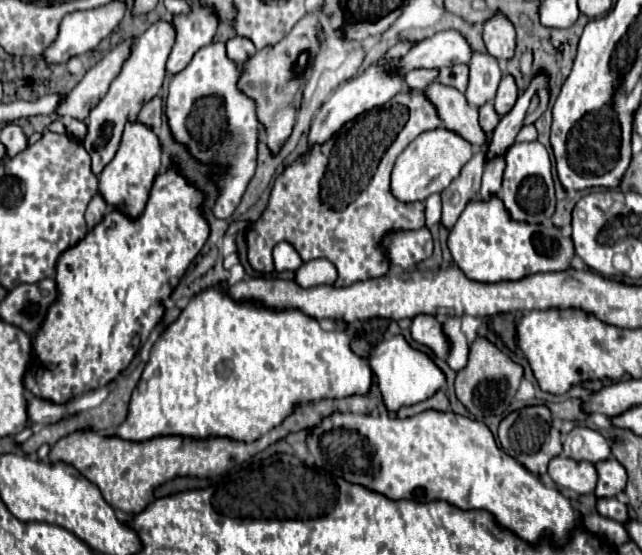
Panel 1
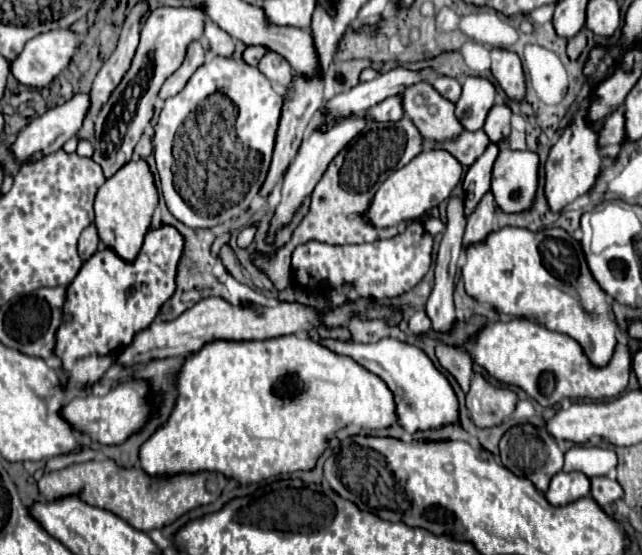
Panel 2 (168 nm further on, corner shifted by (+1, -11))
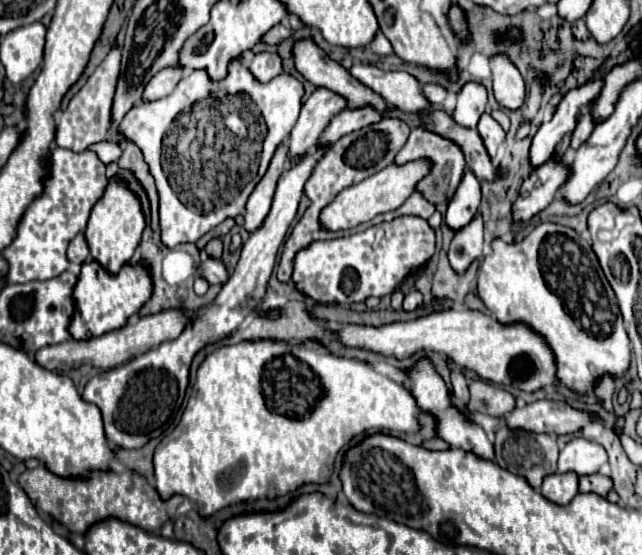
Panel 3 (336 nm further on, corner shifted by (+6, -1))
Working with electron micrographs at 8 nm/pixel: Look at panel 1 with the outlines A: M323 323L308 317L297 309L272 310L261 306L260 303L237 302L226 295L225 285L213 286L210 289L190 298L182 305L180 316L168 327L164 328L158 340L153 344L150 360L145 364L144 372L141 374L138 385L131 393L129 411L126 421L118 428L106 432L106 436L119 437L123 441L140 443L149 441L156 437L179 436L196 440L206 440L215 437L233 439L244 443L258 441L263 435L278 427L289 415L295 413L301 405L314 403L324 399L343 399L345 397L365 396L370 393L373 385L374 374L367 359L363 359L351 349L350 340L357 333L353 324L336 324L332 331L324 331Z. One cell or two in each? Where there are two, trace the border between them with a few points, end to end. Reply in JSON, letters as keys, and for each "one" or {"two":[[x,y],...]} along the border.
{"A":"one"}

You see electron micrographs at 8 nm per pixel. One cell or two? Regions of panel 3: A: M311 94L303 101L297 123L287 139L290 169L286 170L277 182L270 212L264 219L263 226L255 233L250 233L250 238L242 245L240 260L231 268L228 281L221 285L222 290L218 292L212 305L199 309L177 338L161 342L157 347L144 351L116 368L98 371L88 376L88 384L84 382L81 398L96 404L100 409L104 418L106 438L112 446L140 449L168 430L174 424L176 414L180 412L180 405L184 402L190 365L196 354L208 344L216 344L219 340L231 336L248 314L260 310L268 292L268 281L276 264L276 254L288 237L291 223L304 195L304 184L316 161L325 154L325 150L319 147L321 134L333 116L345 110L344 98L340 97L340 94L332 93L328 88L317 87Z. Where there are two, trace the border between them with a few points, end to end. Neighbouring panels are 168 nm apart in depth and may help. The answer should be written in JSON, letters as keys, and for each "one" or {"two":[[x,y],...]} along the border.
{"A":{"two":[[318,147],[303,155],[290,167]]}}

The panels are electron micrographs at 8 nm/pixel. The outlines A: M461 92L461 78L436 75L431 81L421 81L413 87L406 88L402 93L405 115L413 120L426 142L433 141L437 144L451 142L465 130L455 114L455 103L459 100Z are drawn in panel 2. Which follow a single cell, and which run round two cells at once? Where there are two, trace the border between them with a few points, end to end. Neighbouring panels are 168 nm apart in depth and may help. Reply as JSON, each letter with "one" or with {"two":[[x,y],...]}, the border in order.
{"A":{"two":[[431,81],[431,84],[445,98],[454,103]]}}

